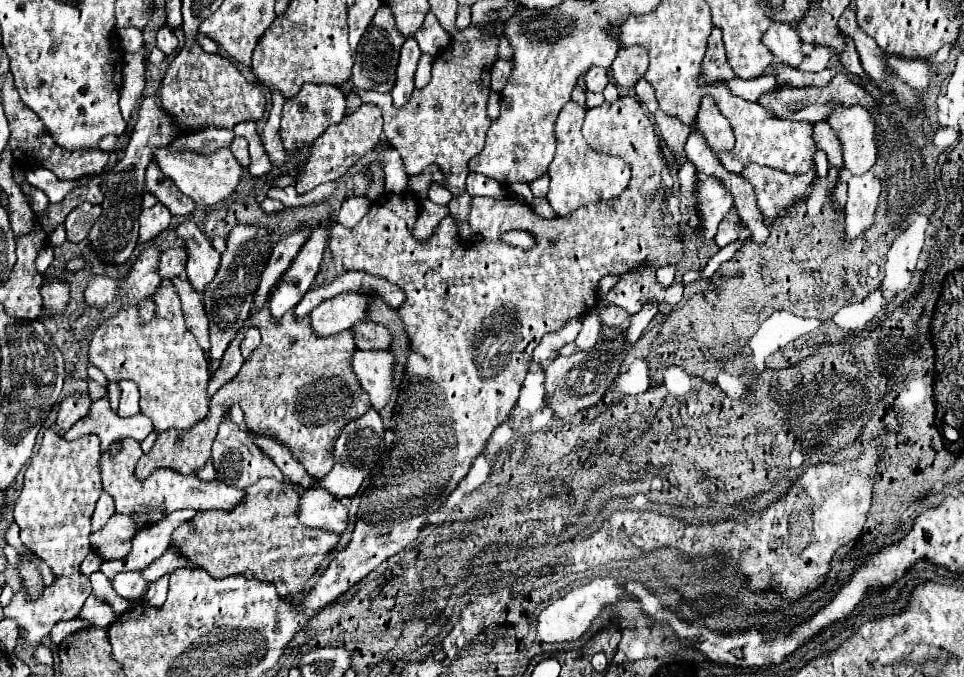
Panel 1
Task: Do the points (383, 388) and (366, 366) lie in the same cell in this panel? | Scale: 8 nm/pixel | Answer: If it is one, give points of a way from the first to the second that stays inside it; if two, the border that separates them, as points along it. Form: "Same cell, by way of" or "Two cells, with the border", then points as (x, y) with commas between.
Same cell, by way of (373, 377)

